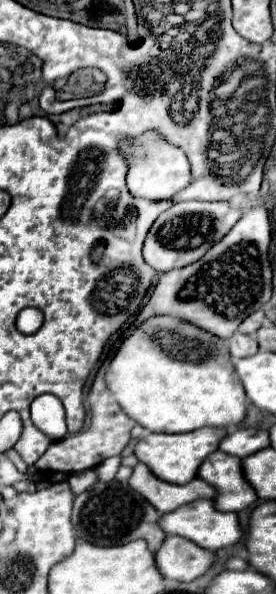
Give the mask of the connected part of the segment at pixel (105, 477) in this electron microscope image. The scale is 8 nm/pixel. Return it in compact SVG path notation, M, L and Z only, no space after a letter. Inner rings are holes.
M110 457L110 459L106 459L102 465L96 467L100 481L112 481L112 479L114 479L114 475L116 475L116 471L118 471L118 467L120 467L120 459L122 459L122 457Z

